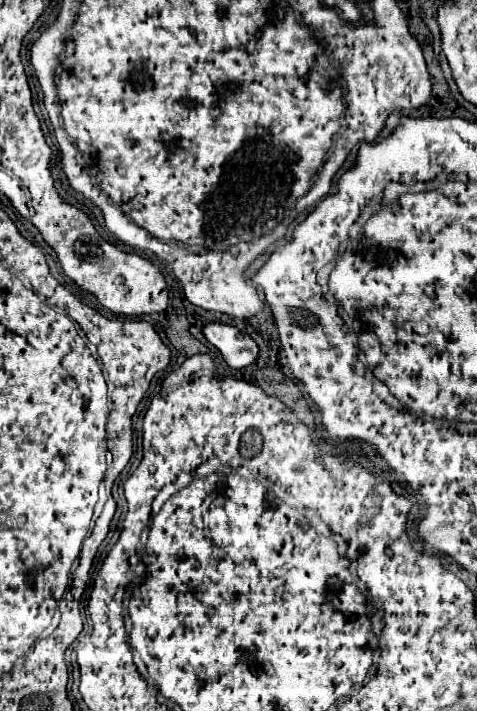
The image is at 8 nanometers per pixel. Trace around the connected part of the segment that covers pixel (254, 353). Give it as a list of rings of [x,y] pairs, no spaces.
[[[209,323],[203,327],[203,333],[211,345],[215,345],[229,367],[243,369],[257,361],[259,345],[251,339],[251,335],[239,331],[233,325],[225,323]]]

